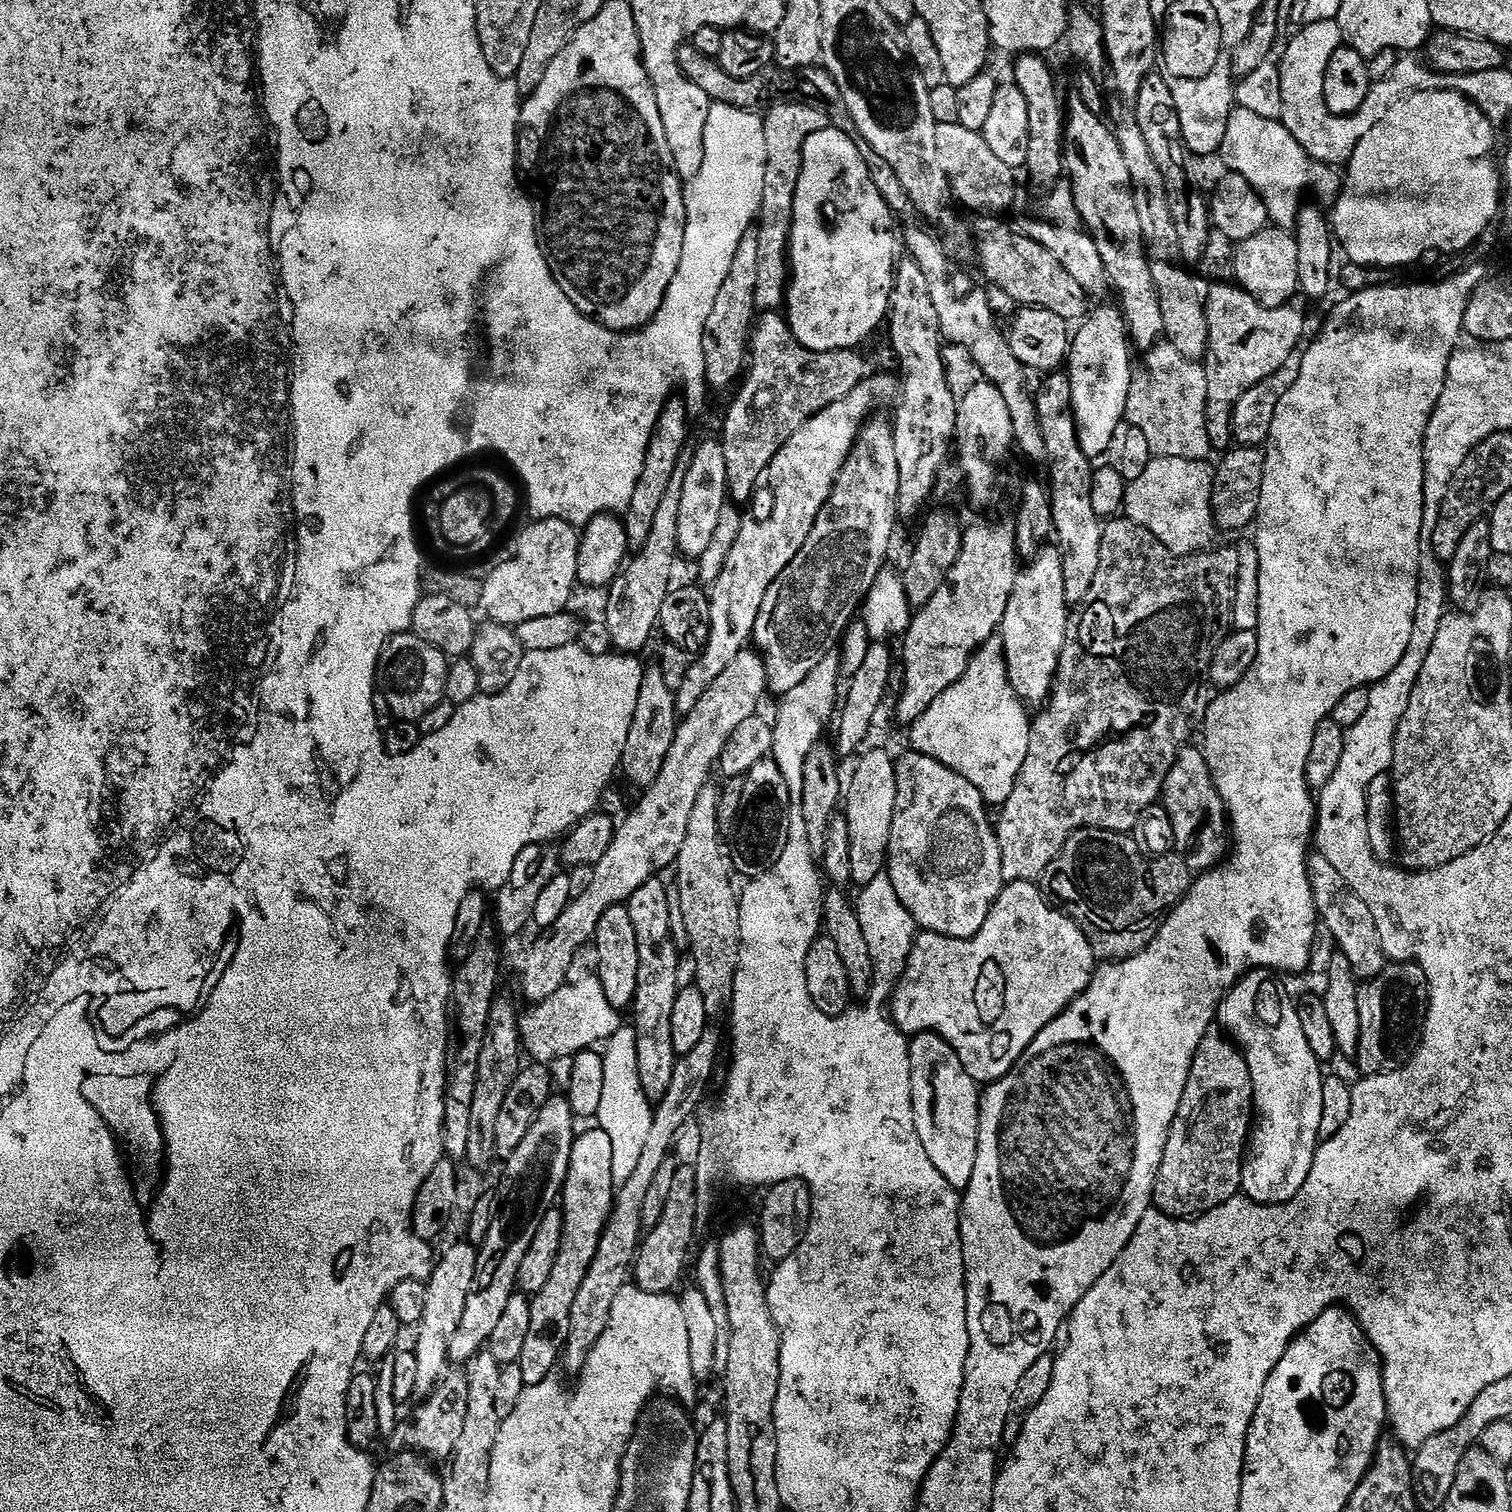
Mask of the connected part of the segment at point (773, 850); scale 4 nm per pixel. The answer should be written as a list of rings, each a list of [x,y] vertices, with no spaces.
[[[771,758],[758,762],[758,766],[743,777],[743,782],[741,808],[731,833],[736,849],[732,856],[730,852],[730,864],[744,878],[755,878],[778,863],[780,851],[784,848],[788,836],[788,787],[786,778],[782,778],[782,770],[778,770]]]

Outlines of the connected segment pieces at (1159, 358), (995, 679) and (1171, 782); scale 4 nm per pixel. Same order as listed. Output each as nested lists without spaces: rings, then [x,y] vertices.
[[[1167,342],[1153,344],[1143,356],[1144,372],[1135,373],[1126,402],[1127,423],[1142,430],[1153,457],[1207,461],[1214,449],[1206,430],[1208,383],[1203,363],[1188,360]]]
[[[991,638],[977,652],[972,653],[972,660],[966,666],[962,678],[958,678],[958,682],[954,682],[950,690],[938,694],[938,698],[930,702],[930,710],[926,710],[922,718],[911,724],[910,748],[963,778],[971,788],[980,793],[985,805],[1003,806],[1006,798],[1010,798],[1010,790],[1014,790],[1014,782],[1022,770],[1022,762],[1026,762],[1026,750],[1030,746],[1032,733],[1027,711],[1029,709],[1024,701],[1018,699],[1008,681],[1002,642],[999,638]]]
[[[1185,746],[1176,756],[1170,774],[1164,779],[1162,803],[1174,826],[1174,852],[1186,866],[1199,874],[1216,867],[1226,856],[1226,813],[1224,803],[1212,781],[1212,771],[1199,747]]]

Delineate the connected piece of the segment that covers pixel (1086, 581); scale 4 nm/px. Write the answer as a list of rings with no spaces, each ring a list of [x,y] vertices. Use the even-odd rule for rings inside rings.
[[[1057,370],[1045,375],[1043,380],[1044,385],[1038,390],[1035,389],[1034,399],[1037,406],[1038,426],[1042,430],[1043,441],[1046,444],[1048,460],[1046,470],[1048,470],[1049,480],[1047,483],[1050,485],[1052,501],[1054,540],[1062,558],[1066,598],[1069,605],[1076,606],[1086,598],[1094,582],[1094,574],[1098,572],[1102,520],[1094,514],[1094,508],[1090,506],[1094,464],[1086,454],[1082,454],[1082,446],[1078,442],[1076,421],[1072,419],[1072,395],[1067,375]]]

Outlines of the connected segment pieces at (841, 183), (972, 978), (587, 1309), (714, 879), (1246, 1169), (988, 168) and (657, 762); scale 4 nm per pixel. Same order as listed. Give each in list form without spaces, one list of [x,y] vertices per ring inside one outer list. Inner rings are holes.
[[[831,126],[818,130],[814,134],[810,134],[810,138],[806,138],[804,149],[802,150],[802,164],[800,166],[800,177],[798,178],[798,186],[794,194],[794,214],[792,215],[792,233],[788,238],[788,263],[790,265],[790,279],[788,282],[788,290],[786,293],[786,321],[788,328],[792,332],[792,337],[802,346],[806,346],[806,350],[814,350],[815,352],[833,352],[834,350],[853,350],[859,349],[860,343],[875,330],[876,327],[885,323],[888,315],[888,303],[892,297],[892,278],[894,269],[898,263],[898,256],[892,251],[898,248],[898,240],[892,237],[892,220],[894,214],[888,209],[888,204],[882,198],[882,194],[878,194],[878,186],[874,186],[874,182],[870,182],[870,170],[866,170],[866,166],[862,162],[862,158],[858,155],[858,150],[854,146],[854,142],[850,142],[850,138],[846,138],[846,134],[842,130]]]
[[[1023,880],[1013,884],[1005,883],[999,898],[994,902],[994,906],[986,918],[986,922],[982,922],[982,930],[978,930],[978,934],[974,934],[974,938],[955,940],[942,934],[921,931],[916,939],[912,941],[912,952],[908,955],[908,964],[905,965],[904,973],[900,975],[895,990],[892,991],[890,1001],[892,1023],[895,1024],[898,1031],[907,1034],[909,1037],[917,1036],[920,1032],[937,1032],[958,1054],[958,1058],[964,1067],[964,1073],[970,1079],[975,1080],[977,1085],[987,1086],[993,1084],[995,1080],[1001,1080],[1020,1061],[1020,1055],[1026,1050],[1026,1046],[1030,1046],[1030,1042],[1034,1042],[1038,1033],[1054,1018],[1062,1015],[1077,997],[1083,995],[1089,982],[1092,981],[1092,974],[1097,967],[1098,961],[1092,951],[1090,942],[1082,934],[1080,927],[1069,916],[1065,916],[1059,908],[1052,907],[1033,881]]]
[[[712,1030],[705,1032],[698,1046],[690,1050],[690,1054],[677,1059],[674,1075],[670,1077],[670,1087],[661,1100],[655,1101],[650,1131],[648,1131],[642,1155],[638,1157],[638,1166],[635,1167],[634,1174],[630,1174],[630,1178],[626,1178],[626,1182],[619,1185],[615,1193],[612,1212],[609,1213],[608,1221],[600,1234],[594,1260],[590,1262],[590,1268],[586,1270],[586,1278],[582,1278],[582,1286],[578,1286],[578,1292],[574,1294],[574,1304],[570,1306],[570,1322],[562,1349],[562,1364],[565,1364],[572,1374],[579,1373],[584,1367],[590,1350],[596,1345],[608,1325],[610,1306],[618,1290],[625,1287],[627,1280],[624,1279],[627,1276],[629,1279],[630,1269],[633,1267],[642,1239],[640,1215],[642,1206],[646,1202],[646,1193],[650,1190],[650,1182],[654,1180],[654,1174],[658,1174],[662,1162],[670,1158],[671,1152],[668,1151],[671,1150],[676,1135],[683,1130],[684,1123],[692,1115],[695,1117],[701,1111],[700,1103],[708,1092],[708,1082],[712,1078],[712,1070],[716,1066],[716,1054],[720,1046],[714,1032]]]
[[[702,791],[696,805],[690,810],[686,838],[682,841],[674,865],[674,900],[678,905],[679,923],[680,920],[684,923],[684,932],[692,947],[692,960],[696,963],[694,987],[704,995],[705,1009],[712,1010],[724,999],[725,1003],[734,992],[740,959],[740,901],[737,889],[732,889],[732,884],[728,881],[729,869],[726,867],[725,853],[724,856],[720,853],[722,832],[716,822],[717,797],[713,793],[711,796],[709,792]]]
[[[1253,970],[1247,972],[1237,980],[1236,985],[1224,995],[1224,999],[1220,1001],[1218,1009],[1218,1024],[1221,1029],[1234,1041],[1239,1053],[1244,1058],[1244,1065],[1248,1068],[1248,1077],[1252,1083],[1252,1107],[1254,1109],[1254,1123],[1250,1128],[1250,1135],[1246,1145],[1244,1159],[1240,1166],[1240,1186],[1243,1195],[1254,1201],[1256,1204],[1285,1204],[1288,1200],[1294,1199],[1298,1194],[1298,1190],[1302,1188],[1306,1180],[1308,1168],[1312,1165],[1312,1154],[1318,1144],[1318,1137],[1315,1131],[1308,1130],[1304,1132],[1304,1127],[1308,1124],[1308,1111],[1318,1110],[1322,1106],[1322,1086],[1324,1080],[1322,1076],[1316,1073],[1318,1061],[1314,1054],[1311,1053],[1310,1046],[1307,1045],[1306,1038],[1302,1030],[1302,1022],[1300,1021],[1300,1013],[1292,1010],[1288,1016],[1288,1012],[1284,1009],[1284,1004],[1280,1001],[1280,992],[1276,989],[1276,984],[1271,980],[1273,977],[1264,970]]]
[[[961,124],[936,125],[934,130],[934,150],[938,154],[938,166],[946,174],[952,195],[961,200],[966,207],[976,214],[1004,214],[1012,204],[1016,184],[1012,181],[1013,169],[1006,166],[986,146],[983,134],[974,130],[966,130]]]
[[[656,666],[645,667],[642,686],[638,689],[638,706],[634,709],[630,734],[626,734],[626,746],[620,759],[622,776],[624,772],[636,790],[648,788],[658,776],[658,770],[670,752],[670,742],[674,742],[677,723],[676,698],[662,679],[662,670]]]

